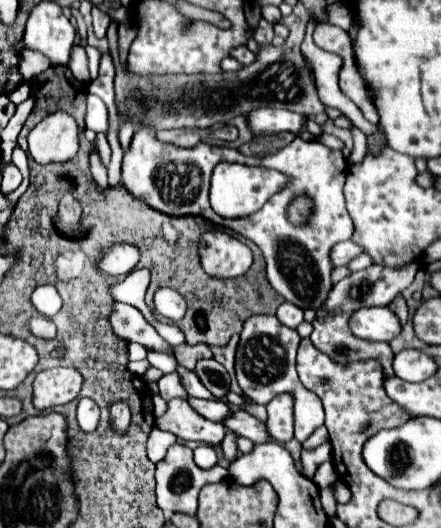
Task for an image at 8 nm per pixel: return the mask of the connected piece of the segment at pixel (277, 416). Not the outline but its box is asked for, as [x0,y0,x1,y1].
[266,396,292,442]

